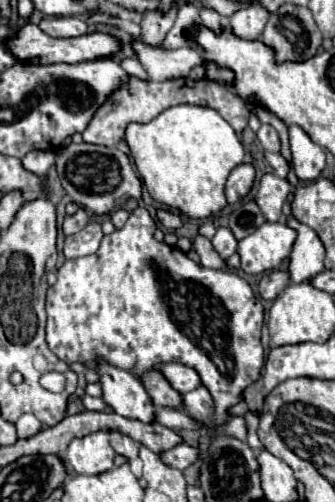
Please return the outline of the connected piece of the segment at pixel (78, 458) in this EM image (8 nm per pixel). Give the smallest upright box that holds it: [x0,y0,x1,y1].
[65,432,115,474]

